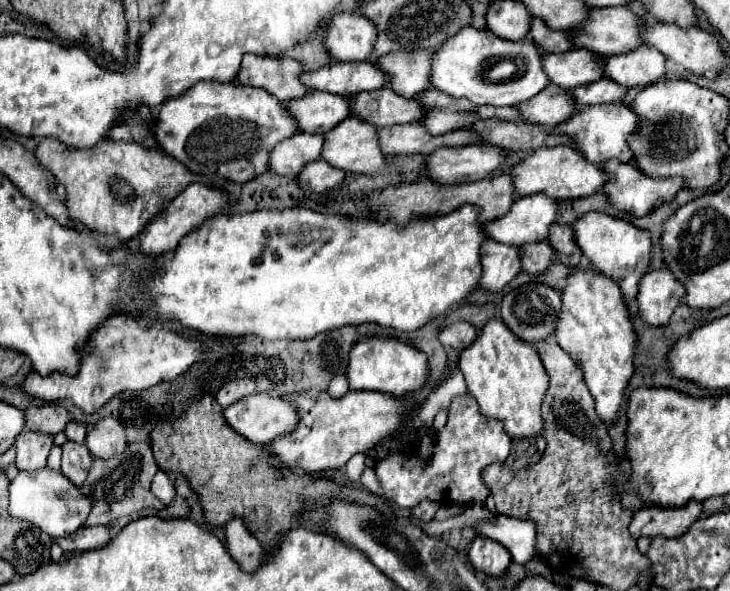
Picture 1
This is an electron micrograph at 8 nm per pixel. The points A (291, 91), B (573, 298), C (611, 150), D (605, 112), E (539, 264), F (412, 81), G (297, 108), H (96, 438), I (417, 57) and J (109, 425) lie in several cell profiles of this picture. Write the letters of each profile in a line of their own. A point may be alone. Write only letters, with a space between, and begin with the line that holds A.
A
B
C D
E
F I
G
H J

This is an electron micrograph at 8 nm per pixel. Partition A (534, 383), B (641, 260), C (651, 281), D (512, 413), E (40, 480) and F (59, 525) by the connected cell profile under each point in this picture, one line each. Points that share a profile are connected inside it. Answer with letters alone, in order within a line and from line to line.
A D
B
C
E F

